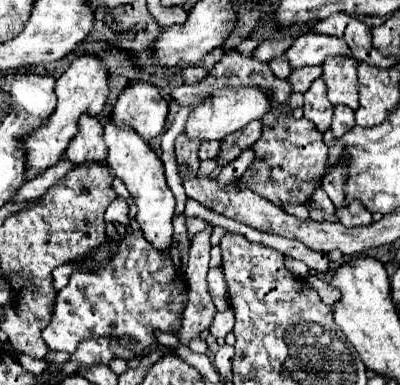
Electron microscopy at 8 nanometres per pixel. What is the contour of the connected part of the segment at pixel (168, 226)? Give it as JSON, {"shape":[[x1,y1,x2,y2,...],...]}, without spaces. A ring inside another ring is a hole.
{"shape":[[109,118,103,122,103,140,109,148,109,158,107,164,113,170,113,174,117,178,123,180,123,184,127,186,129,194,133,196,139,212,137,212,137,222,143,230,143,236,147,238,147,242,159,250,165,252,171,246,173,240,173,210,175,210,175,196,171,192,171,188,165,182,165,174,163,174,163,162,159,160,159,156,155,154,155,150,151,150,149,144,145,144,131,128,117,128]]}

